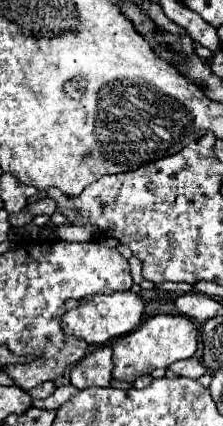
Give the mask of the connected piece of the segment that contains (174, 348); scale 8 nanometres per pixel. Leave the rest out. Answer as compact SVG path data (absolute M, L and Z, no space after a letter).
M155 315L139 325L133 333L115 339L113 347L113 377L133 383L141 375L149 375L153 369L167 369L179 359L189 359L197 351L197 327L183 315Z

